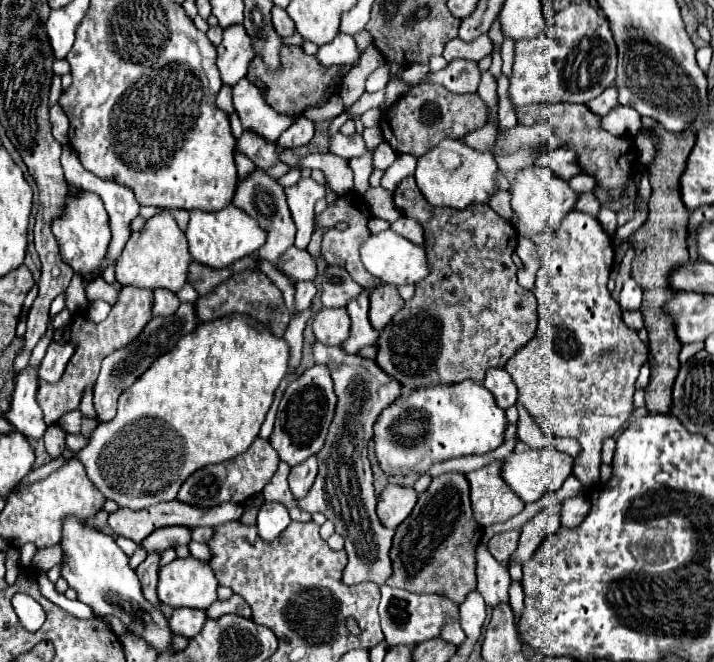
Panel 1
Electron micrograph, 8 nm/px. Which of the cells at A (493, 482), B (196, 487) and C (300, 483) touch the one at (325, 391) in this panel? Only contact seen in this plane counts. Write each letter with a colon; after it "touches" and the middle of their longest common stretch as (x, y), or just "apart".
A: apart
B: touches (274, 449)
C: touches (303, 461)

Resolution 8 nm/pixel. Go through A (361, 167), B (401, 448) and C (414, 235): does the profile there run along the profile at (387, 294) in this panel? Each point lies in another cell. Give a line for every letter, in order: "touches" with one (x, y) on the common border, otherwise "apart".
A: apart
B: apart
C: apart

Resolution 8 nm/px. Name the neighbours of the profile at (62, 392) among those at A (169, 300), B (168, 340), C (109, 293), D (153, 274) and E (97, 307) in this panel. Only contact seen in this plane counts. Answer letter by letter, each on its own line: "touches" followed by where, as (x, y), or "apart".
A: touches (151, 304)
B: touches (118, 349)
C: touches (116, 299)
D: touches (138, 287)
E: touches (100, 321)

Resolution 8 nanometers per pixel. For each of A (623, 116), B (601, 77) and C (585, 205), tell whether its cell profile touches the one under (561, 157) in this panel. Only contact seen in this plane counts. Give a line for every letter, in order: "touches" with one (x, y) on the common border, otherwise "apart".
A: apart
B: apart
C: apart

